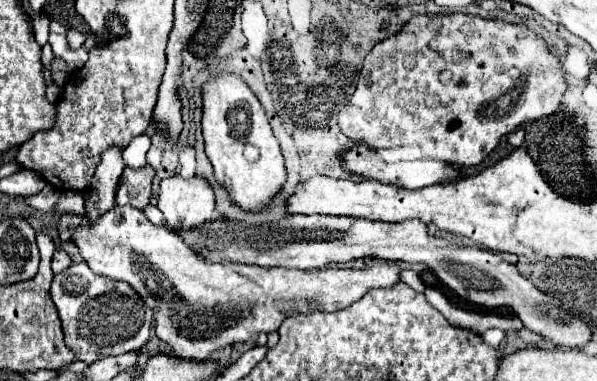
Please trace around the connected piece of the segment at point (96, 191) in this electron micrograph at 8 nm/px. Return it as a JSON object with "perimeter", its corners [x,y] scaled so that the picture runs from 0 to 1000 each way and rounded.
{"perimeter":[[[183,391],[169,412],[169,433],[156,459],[156,496],[149,507],[149,528],[142,533],[142,570],[149,580],[162,580],[169,559],[183,559],[183,549],[196,543],[196,475],[203,470],[209,433],[199,391]]]}

